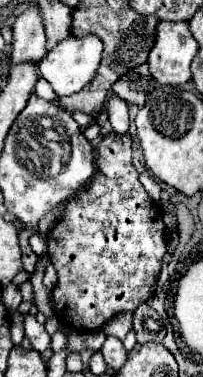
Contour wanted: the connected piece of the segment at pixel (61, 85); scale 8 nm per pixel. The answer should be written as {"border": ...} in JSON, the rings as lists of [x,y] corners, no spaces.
{"border":[[[96,35],[68,37],[46,53],[44,61],[38,65],[38,71],[40,71],[40,77],[44,77],[50,83],[50,87],[56,91],[56,95],[66,97],[66,95],[78,93],[84,85],[92,81],[100,65],[100,57],[102,57],[102,41],[96,39]]]}

